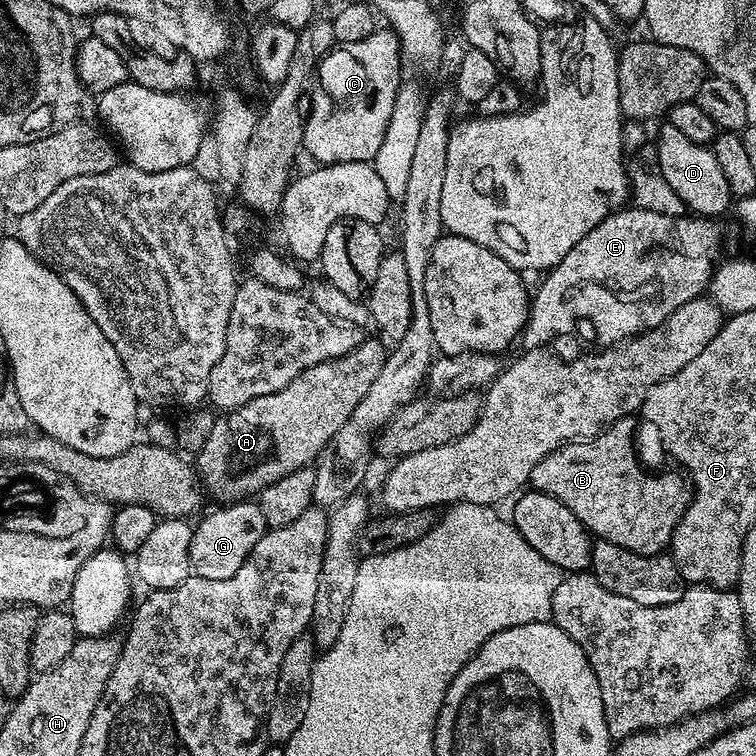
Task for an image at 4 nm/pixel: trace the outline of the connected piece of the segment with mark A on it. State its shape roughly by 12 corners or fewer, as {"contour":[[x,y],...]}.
{"contour":[[376,340],[225,411],[194,459],[217,505],[335,441],[388,352]]}

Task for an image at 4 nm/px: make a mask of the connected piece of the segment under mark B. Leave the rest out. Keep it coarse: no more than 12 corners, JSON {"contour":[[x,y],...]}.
{"contour":[[632,416],[534,466],[593,537],[643,556],[688,509],[679,471],[644,473]]}

